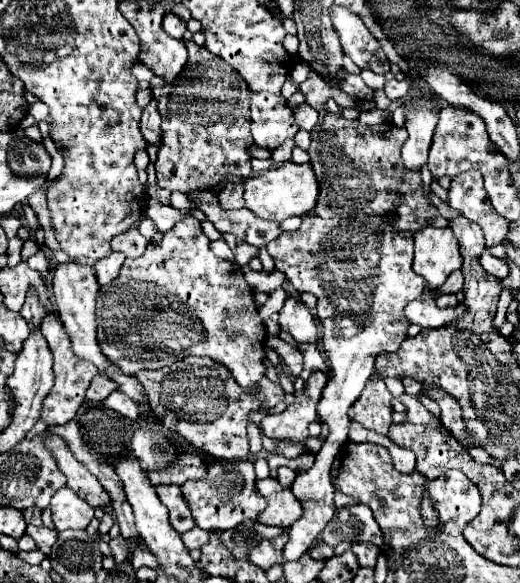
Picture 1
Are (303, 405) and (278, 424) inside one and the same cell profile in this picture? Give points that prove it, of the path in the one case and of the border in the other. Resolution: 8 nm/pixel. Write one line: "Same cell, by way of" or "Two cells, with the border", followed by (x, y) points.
Same cell, by way of (293, 418)

